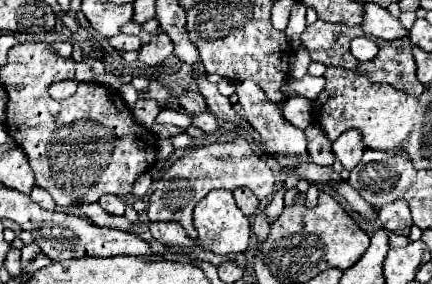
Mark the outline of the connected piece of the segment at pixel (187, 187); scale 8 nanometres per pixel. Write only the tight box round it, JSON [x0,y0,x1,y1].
[147,133,275,239]

